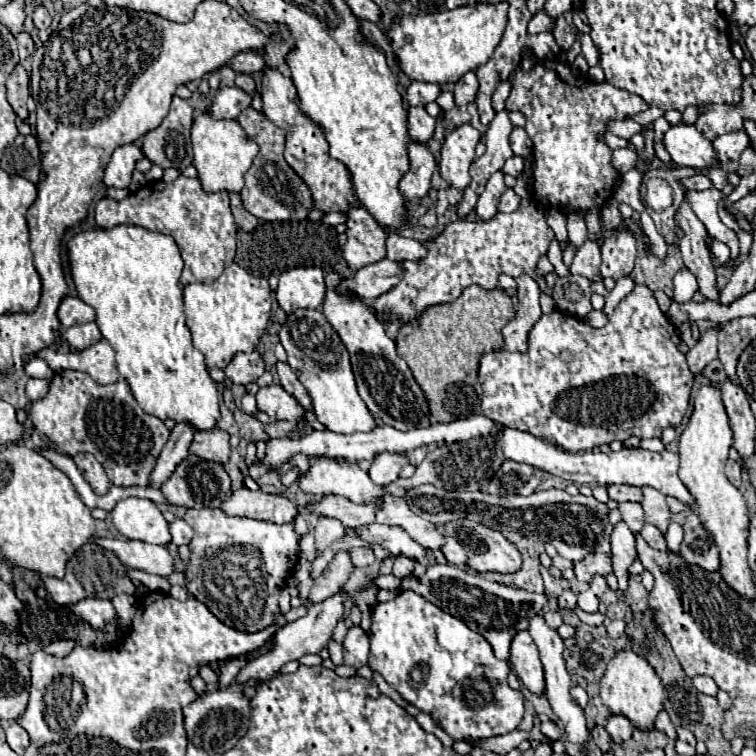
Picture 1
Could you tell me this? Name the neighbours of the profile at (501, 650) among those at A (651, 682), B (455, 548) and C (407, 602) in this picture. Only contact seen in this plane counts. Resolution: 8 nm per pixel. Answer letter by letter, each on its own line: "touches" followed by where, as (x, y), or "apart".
A: apart
B: touches (453, 565)
C: touches (458, 619)

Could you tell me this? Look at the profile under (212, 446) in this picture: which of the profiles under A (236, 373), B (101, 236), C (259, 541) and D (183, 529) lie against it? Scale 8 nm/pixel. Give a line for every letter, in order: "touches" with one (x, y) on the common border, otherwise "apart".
A: apart
B: touches (205, 430)
C: apart
D: apart

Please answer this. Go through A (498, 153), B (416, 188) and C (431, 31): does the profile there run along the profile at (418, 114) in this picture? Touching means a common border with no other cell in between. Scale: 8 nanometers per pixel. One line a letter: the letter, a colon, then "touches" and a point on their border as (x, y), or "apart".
A: apart
B: touches (418, 142)
C: apart

